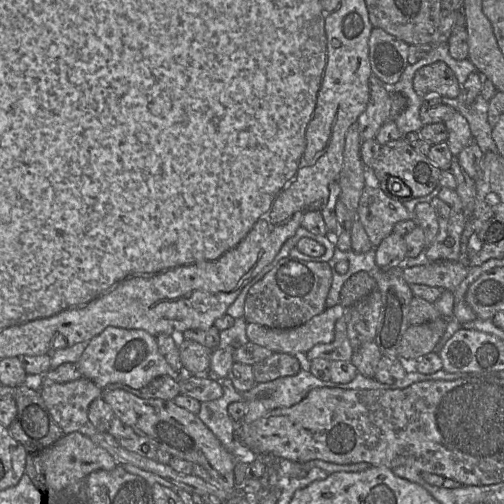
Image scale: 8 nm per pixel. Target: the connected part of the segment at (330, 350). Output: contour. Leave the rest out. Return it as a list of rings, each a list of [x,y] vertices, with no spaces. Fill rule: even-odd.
[[[345,315],[335,323],[334,340],[328,344],[317,344],[306,354],[306,358],[312,361],[323,358],[329,361],[351,361],[354,350],[351,346]]]

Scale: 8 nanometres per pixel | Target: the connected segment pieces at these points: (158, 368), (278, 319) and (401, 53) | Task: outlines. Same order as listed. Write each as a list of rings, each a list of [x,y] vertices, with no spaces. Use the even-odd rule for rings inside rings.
[[[108,326],[93,337],[77,362],[83,377],[104,389],[109,384],[123,383],[141,389],[154,378],[167,375],[178,380],[184,372],[174,370],[159,352],[156,337],[145,330]]]
[[[284,258],[250,288],[244,303],[244,319],[247,323],[276,329],[301,326],[327,308],[326,298],[332,285],[332,278],[332,271],[327,262]]]
[[[374,27],[368,45],[372,74],[386,86],[393,86],[409,65],[409,44]]]

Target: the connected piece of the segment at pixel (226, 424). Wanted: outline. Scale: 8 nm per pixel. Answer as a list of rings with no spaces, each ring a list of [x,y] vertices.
[[[229,377],[219,382],[223,388],[222,396],[201,402],[197,416],[230,454],[235,458],[245,457],[247,454],[242,452],[242,446],[235,437],[236,422],[228,414],[229,404],[243,400],[243,395],[234,388]]]

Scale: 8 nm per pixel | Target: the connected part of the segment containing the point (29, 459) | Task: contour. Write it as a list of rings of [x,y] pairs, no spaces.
[[[80,432],[64,434],[53,445],[45,449],[27,453],[24,463],[24,475],[33,488],[42,492],[44,497],[59,497],[67,490],[67,485],[86,480],[87,476],[97,470],[113,470],[117,466],[114,458],[102,447],[95,444],[89,437]]]

